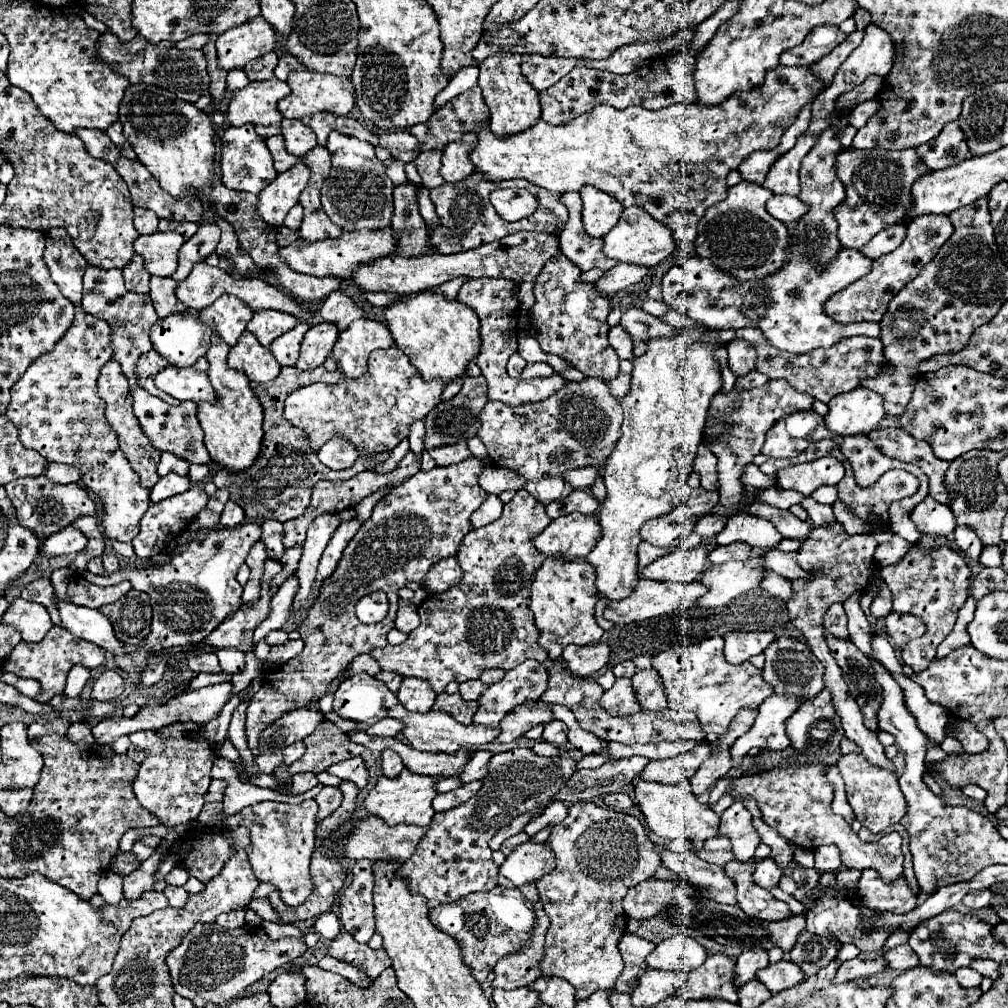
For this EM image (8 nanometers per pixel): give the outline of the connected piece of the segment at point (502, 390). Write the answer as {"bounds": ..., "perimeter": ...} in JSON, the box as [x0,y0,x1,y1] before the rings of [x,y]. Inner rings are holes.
{"bounds":[457,279,567,405],"perimeter":[[[489,279],[489,281],[467,281],[457,293],[457,299],[469,307],[475,309],[475,313],[481,319],[481,349],[475,359],[479,365],[483,377],[487,379],[487,399],[489,401],[503,401],[507,405],[521,405],[521,403],[535,403],[547,399],[547,395],[555,393],[565,385],[567,381],[553,373],[551,377],[539,379],[539,391],[537,391],[537,379],[511,379],[505,371],[505,359],[509,359],[517,351],[517,293],[519,283],[509,279]],[[483,353],[483,363],[481,363]]]}

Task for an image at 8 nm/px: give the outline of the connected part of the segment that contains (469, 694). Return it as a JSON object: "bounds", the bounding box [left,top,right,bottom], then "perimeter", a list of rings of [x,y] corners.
{"bounds":[459,679,487,701],"perimeter":[[[475,679],[475,681],[465,681],[465,683],[459,685],[459,693],[461,693],[461,697],[465,697],[467,701],[479,699],[485,689],[487,689],[487,685],[481,683],[479,679]]]}

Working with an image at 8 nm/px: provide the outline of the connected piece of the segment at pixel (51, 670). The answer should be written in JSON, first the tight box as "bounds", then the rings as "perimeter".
{"bounds":[3,627,105,703],"perimeter":[[[53,627],[43,641],[39,643],[27,643],[21,641],[13,653],[3,661],[3,667],[11,673],[15,673],[17,677],[27,677],[27,679],[35,679],[41,685],[41,693],[35,697],[35,701],[39,703],[49,703],[51,697],[55,695],[63,695],[65,689],[65,677],[69,673],[69,669],[73,665],[83,665],[89,669],[99,667],[105,661],[105,651],[97,649],[97,645],[89,643],[89,641],[81,641],[79,637],[73,637],[67,629],[63,627]]]}

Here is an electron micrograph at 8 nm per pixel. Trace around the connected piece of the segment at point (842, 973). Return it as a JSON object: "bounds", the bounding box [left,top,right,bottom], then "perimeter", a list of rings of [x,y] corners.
{"bounds":[833,951,889,983],"perimeter":[[[883,951],[859,953],[855,959],[839,965],[837,977],[833,979],[833,983],[847,983],[847,981],[859,979],[859,977],[871,977],[871,975],[877,975],[885,969],[889,969],[889,965],[883,959]]]}

